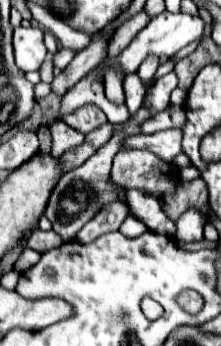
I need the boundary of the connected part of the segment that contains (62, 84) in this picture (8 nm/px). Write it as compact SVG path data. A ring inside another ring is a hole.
M95 34L91 44L83 52L79 52L59 76L53 78L51 90L63 96L69 88L73 88L87 72L91 72L105 58L107 58L107 44L101 38L101 34Z

